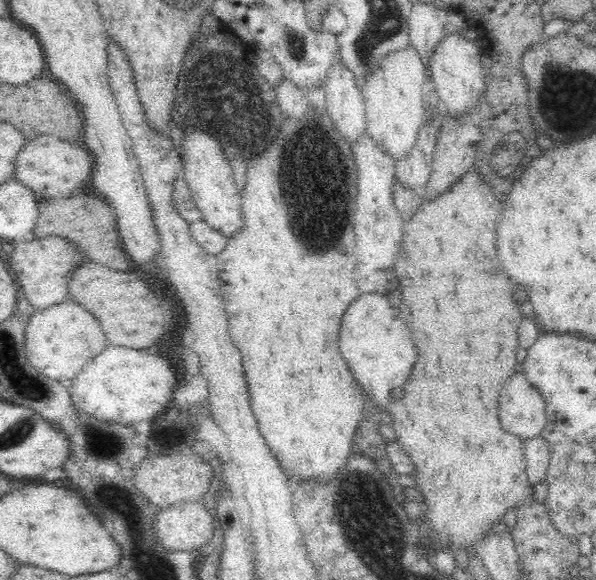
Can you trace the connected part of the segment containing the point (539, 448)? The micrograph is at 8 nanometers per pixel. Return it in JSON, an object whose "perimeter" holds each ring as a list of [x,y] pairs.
{"perimeter":[[[542,437],[523,441],[525,472],[530,488],[546,481],[550,461],[548,442]]]}

